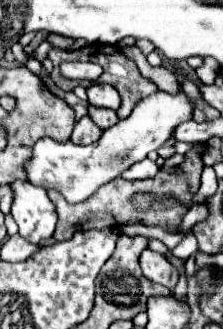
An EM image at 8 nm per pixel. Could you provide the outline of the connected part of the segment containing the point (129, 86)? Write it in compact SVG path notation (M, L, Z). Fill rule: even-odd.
M85 46L75 52L65 52L65 60L89 60L103 66L103 76L99 82L111 84L121 94L121 106L117 110L119 118L127 118L141 98L157 92L157 86L139 74L135 62L127 60L113 46L109 50L103 46Z

